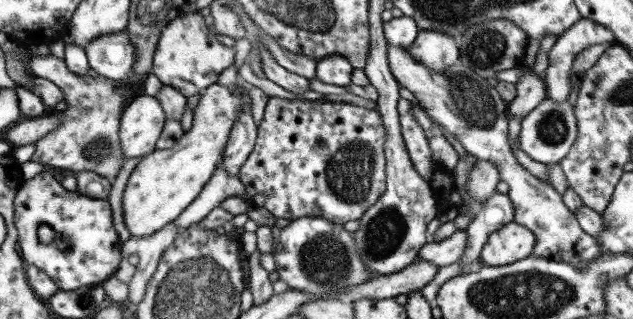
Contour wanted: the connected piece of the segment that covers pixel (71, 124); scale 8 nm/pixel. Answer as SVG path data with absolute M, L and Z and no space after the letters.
M33 54L28 58L29 70L35 77L44 78L62 90L62 101L67 106L58 113L58 127L34 143L31 163L38 163L47 170L67 169L73 173L91 171L103 179L113 181L124 162L120 154L118 128L122 110L127 103L112 79L106 79L90 69L88 75L74 75L64 61L55 56Z

